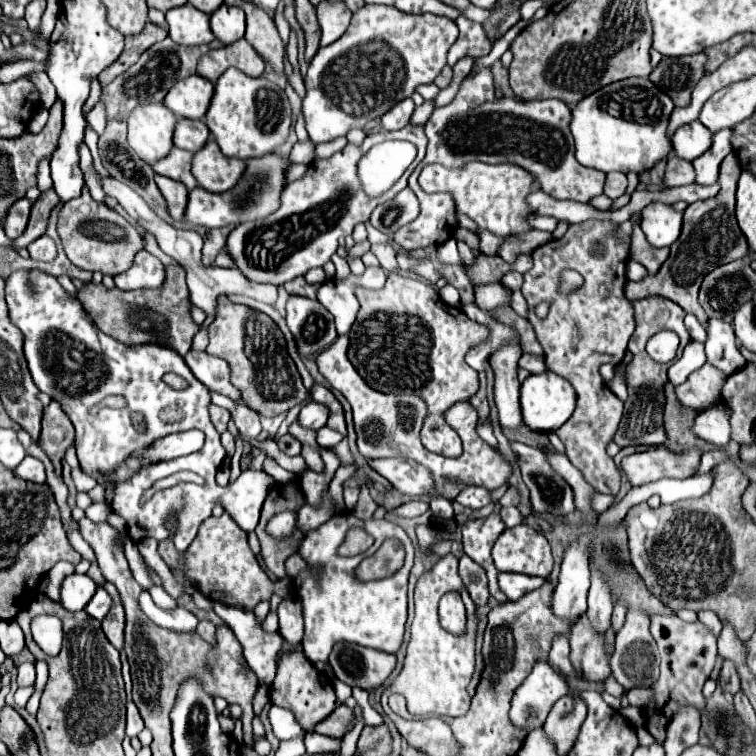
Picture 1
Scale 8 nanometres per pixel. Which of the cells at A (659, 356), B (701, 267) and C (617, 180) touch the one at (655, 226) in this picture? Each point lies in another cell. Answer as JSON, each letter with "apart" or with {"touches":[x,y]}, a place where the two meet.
{"A":"apart","B":{"touches":[680,230]},"C":"apart"}

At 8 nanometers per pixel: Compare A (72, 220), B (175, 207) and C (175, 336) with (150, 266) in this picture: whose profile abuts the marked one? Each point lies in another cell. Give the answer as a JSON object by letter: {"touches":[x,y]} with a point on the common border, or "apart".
{"A":{"touches":[134,256]},"B":"apart","C":{"touches":[156,288]}}

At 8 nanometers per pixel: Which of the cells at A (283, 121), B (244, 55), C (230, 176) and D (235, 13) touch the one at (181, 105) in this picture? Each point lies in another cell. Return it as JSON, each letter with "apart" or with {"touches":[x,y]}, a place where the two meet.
{"A":{"touches":[209,102]},"B":{"touches":[205,78]},"C":"apart","D":"apart"}

